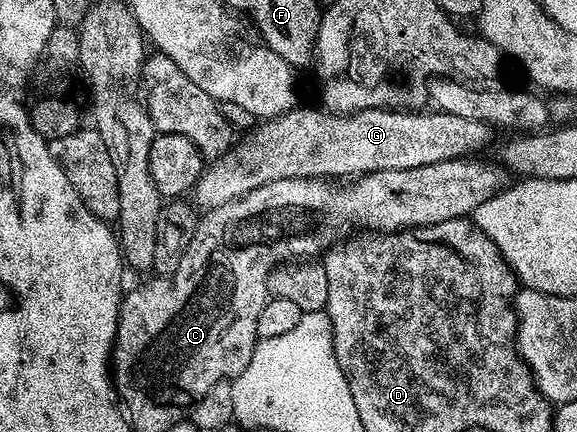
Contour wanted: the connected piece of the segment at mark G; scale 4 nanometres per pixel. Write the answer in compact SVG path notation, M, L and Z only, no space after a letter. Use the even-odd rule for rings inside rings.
M295 108L279 118L265 119L253 127L255 130L243 142L242 139L235 141L227 154L213 159L194 185L193 205L203 206L203 211L209 212L272 180L346 180L372 172L400 172L424 164L440 164L444 160L475 155L476 150L485 148L492 134L485 122L441 112L418 114L384 109L331 116L318 108L302 109Z

